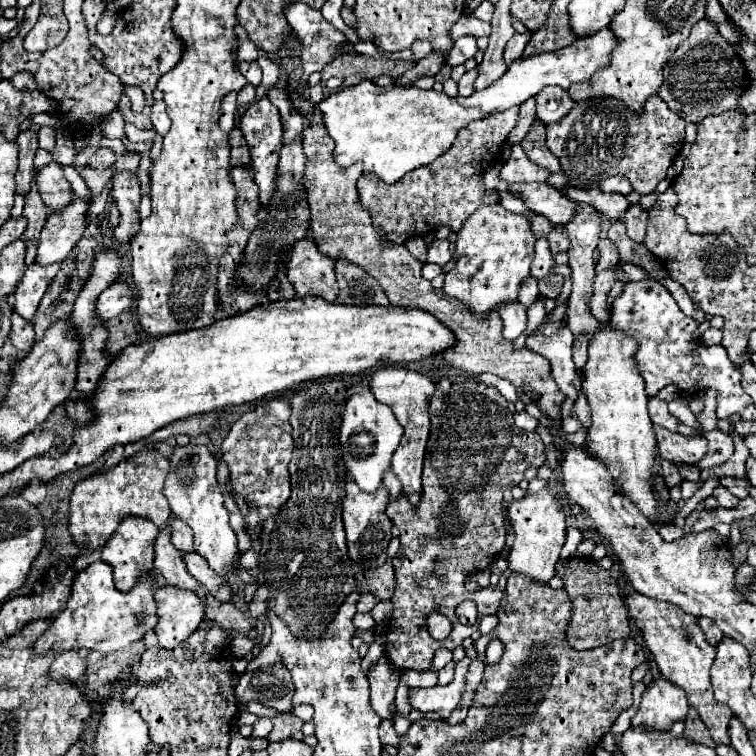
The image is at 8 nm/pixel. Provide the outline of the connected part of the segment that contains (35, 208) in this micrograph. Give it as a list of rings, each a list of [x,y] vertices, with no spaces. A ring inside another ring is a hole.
[[[35,175],[31,183],[31,194],[29,194],[29,198],[25,200],[25,212],[23,212],[23,216],[27,218],[27,228],[25,228],[25,232],[23,232],[25,240],[39,242],[39,234],[41,234],[43,224],[45,224],[45,220],[47,220],[47,208],[45,208],[43,200],[39,198]]]

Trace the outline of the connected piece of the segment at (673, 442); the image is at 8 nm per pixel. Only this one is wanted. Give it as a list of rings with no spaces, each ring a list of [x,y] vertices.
[[[653,426],[657,434],[657,450],[659,456],[673,462],[697,464],[707,454],[705,438],[687,438],[677,432],[669,432],[663,426]]]

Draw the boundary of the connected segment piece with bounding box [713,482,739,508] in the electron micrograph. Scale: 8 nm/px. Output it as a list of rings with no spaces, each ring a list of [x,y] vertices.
[[[719,482],[717,488],[713,490],[713,498],[715,498],[721,506],[725,506],[725,508],[727,508],[727,506],[731,508],[731,506],[737,506],[737,504],[739,504],[739,498],[735,498],[721,482]]]

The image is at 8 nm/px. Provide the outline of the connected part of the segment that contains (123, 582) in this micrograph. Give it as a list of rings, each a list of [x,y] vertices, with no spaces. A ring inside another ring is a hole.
[[[125,518],[119,524],[119,530],[115,530],[115,534],[101,548],[101,560],[113,566],[113,578],[119,590],[129,590],[143,570],[153,568],[153,546],[157,534],[159,528],[153,522],[147,522],[145,518]]]

